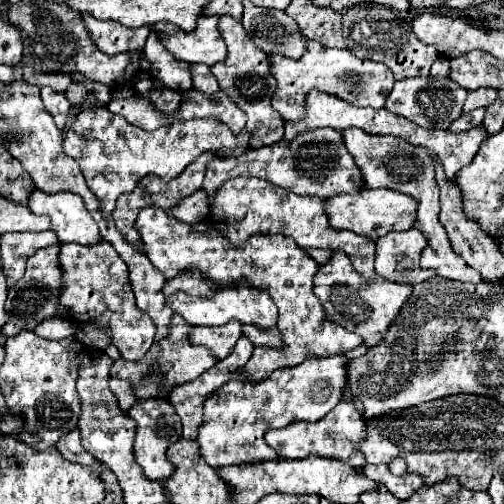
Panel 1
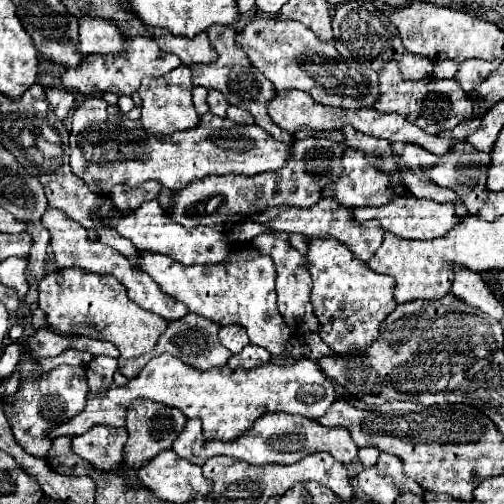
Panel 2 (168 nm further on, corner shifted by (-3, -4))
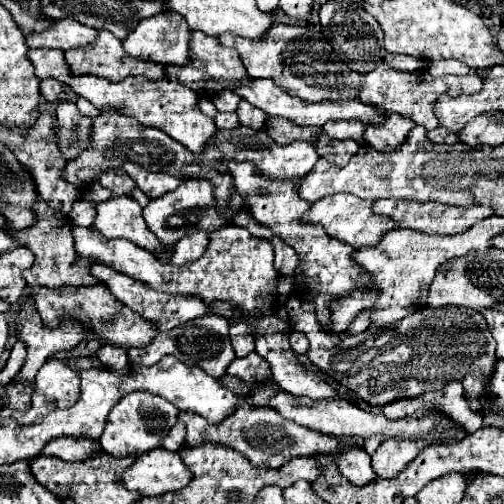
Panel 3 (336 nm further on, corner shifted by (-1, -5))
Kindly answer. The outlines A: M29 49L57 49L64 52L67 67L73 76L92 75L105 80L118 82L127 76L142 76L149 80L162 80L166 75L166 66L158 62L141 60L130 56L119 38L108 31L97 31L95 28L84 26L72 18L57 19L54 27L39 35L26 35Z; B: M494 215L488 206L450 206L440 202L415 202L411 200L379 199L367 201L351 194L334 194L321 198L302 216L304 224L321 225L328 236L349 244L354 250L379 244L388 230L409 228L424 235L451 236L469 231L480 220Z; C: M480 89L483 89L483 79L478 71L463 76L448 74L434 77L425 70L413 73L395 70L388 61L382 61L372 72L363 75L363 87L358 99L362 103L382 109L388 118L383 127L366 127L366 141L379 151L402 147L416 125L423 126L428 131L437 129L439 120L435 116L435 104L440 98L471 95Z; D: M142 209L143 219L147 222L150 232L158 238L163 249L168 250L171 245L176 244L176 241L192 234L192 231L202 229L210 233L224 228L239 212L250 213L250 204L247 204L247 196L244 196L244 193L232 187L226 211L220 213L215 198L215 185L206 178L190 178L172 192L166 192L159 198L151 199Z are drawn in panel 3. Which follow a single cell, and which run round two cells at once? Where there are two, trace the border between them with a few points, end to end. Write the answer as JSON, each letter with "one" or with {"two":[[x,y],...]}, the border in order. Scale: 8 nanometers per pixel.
{"A":{"two":[[98,31],[93,43],[88,46],[70,48],[64,52]]},"B":{"two":[[374,201],[371,205],[372,210],[385,215],[396,226]]},"C":{"two":[[385,112],[387,110],[393,111],[410,119],[415,125]]},"D":"one"}

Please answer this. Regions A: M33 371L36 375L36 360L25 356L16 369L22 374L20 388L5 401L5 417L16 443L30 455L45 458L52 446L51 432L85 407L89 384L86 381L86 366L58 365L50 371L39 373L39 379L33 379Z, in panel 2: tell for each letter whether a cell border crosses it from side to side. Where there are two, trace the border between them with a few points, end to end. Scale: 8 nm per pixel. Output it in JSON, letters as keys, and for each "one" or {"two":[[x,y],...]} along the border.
{"A":"one"}

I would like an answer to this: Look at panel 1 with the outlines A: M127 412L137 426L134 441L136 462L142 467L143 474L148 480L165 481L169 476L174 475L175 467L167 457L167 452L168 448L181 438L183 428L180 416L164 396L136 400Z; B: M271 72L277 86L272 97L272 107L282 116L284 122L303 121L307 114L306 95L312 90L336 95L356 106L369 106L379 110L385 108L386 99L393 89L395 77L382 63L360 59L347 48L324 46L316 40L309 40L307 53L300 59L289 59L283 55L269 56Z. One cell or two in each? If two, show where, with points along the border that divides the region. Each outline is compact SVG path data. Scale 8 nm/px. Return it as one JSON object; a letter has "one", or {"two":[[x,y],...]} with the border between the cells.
{"A":"one","B":"one"}

